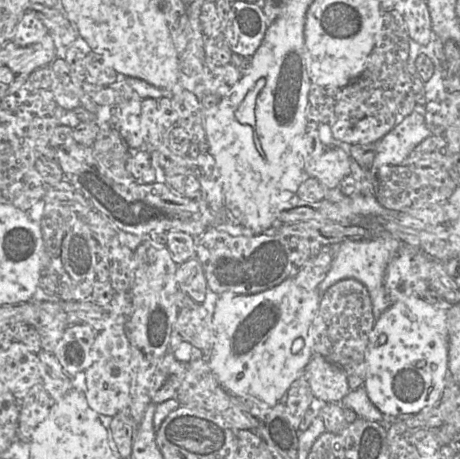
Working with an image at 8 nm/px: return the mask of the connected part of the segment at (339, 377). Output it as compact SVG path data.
M319 354L312 356L304 376L319 403L340 403L350 391L345 372Z

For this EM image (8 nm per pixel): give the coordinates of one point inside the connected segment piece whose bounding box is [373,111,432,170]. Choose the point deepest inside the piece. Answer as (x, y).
(393, 149)

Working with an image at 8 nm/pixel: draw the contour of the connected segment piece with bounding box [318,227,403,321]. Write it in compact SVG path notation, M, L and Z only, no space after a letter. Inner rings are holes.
M382 227L367 228L371 232L371 236L368 239L343 242L334 247L331 268L324 280L319 284L318 290L323 294L329 287L347 278L354 278L360 281L369 292L376 321L392 303L385 288L384 278L389 262L396 256L403 243Z

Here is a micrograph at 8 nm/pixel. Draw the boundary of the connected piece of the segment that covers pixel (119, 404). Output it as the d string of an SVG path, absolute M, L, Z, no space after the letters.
M124 323L97 332L91 348L91 365L84 371L89 407L98 414L115 416L130 405L131 360L130 345Z

